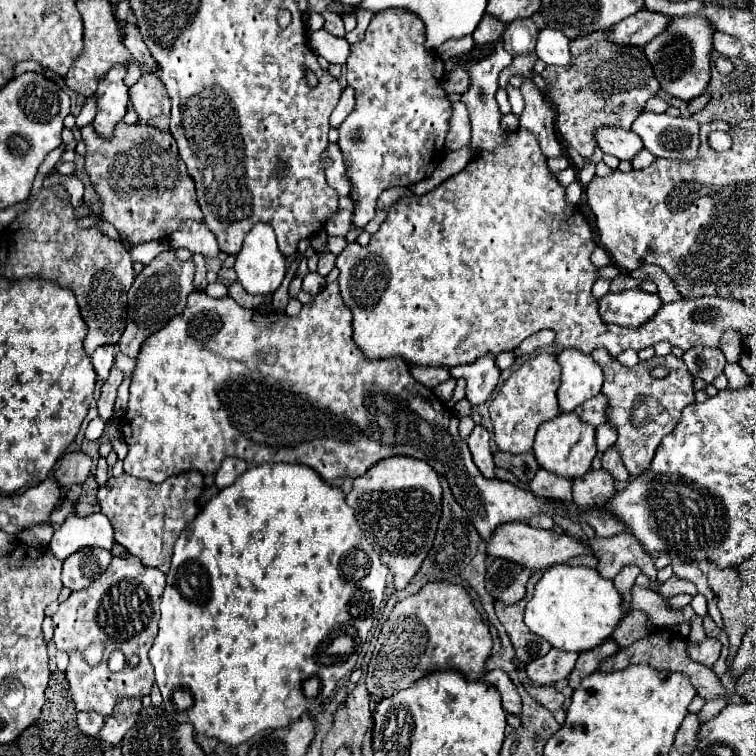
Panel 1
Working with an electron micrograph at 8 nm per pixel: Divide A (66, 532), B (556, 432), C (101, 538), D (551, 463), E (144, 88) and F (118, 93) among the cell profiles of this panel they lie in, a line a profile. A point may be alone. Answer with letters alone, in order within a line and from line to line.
A C
B D
E
F

